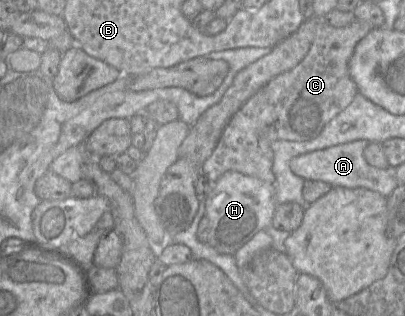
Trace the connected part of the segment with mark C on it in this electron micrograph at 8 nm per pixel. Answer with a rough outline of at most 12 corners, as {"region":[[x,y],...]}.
{"region":[[317,22],[305,58],[224,128],[201,173],[275,184],[272,143],[312,140],[352,103],[373,29]]}

